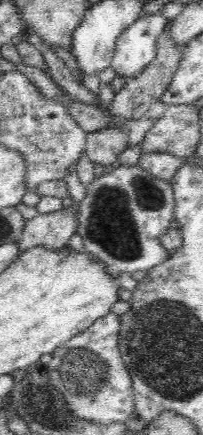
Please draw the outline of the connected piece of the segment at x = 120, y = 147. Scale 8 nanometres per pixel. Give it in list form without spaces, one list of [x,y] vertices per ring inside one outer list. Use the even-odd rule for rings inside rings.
[[[116,125],[87,133],[85,152],[93,165],[105,165],[107,169],[116,164],[118,155],[127,148],[128,126]]]

